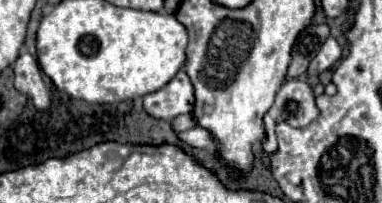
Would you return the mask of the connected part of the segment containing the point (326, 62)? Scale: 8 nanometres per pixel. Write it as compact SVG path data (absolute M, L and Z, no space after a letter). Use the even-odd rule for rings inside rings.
M330 37L330 39L322 45L322 49L318 51L318 55L310 61L308 77L312 77L312 75L320 75L320 73L328 71L330 67L334 67L334 63L340 59L340 55L342 55L342 49L340 49L338 41Z

